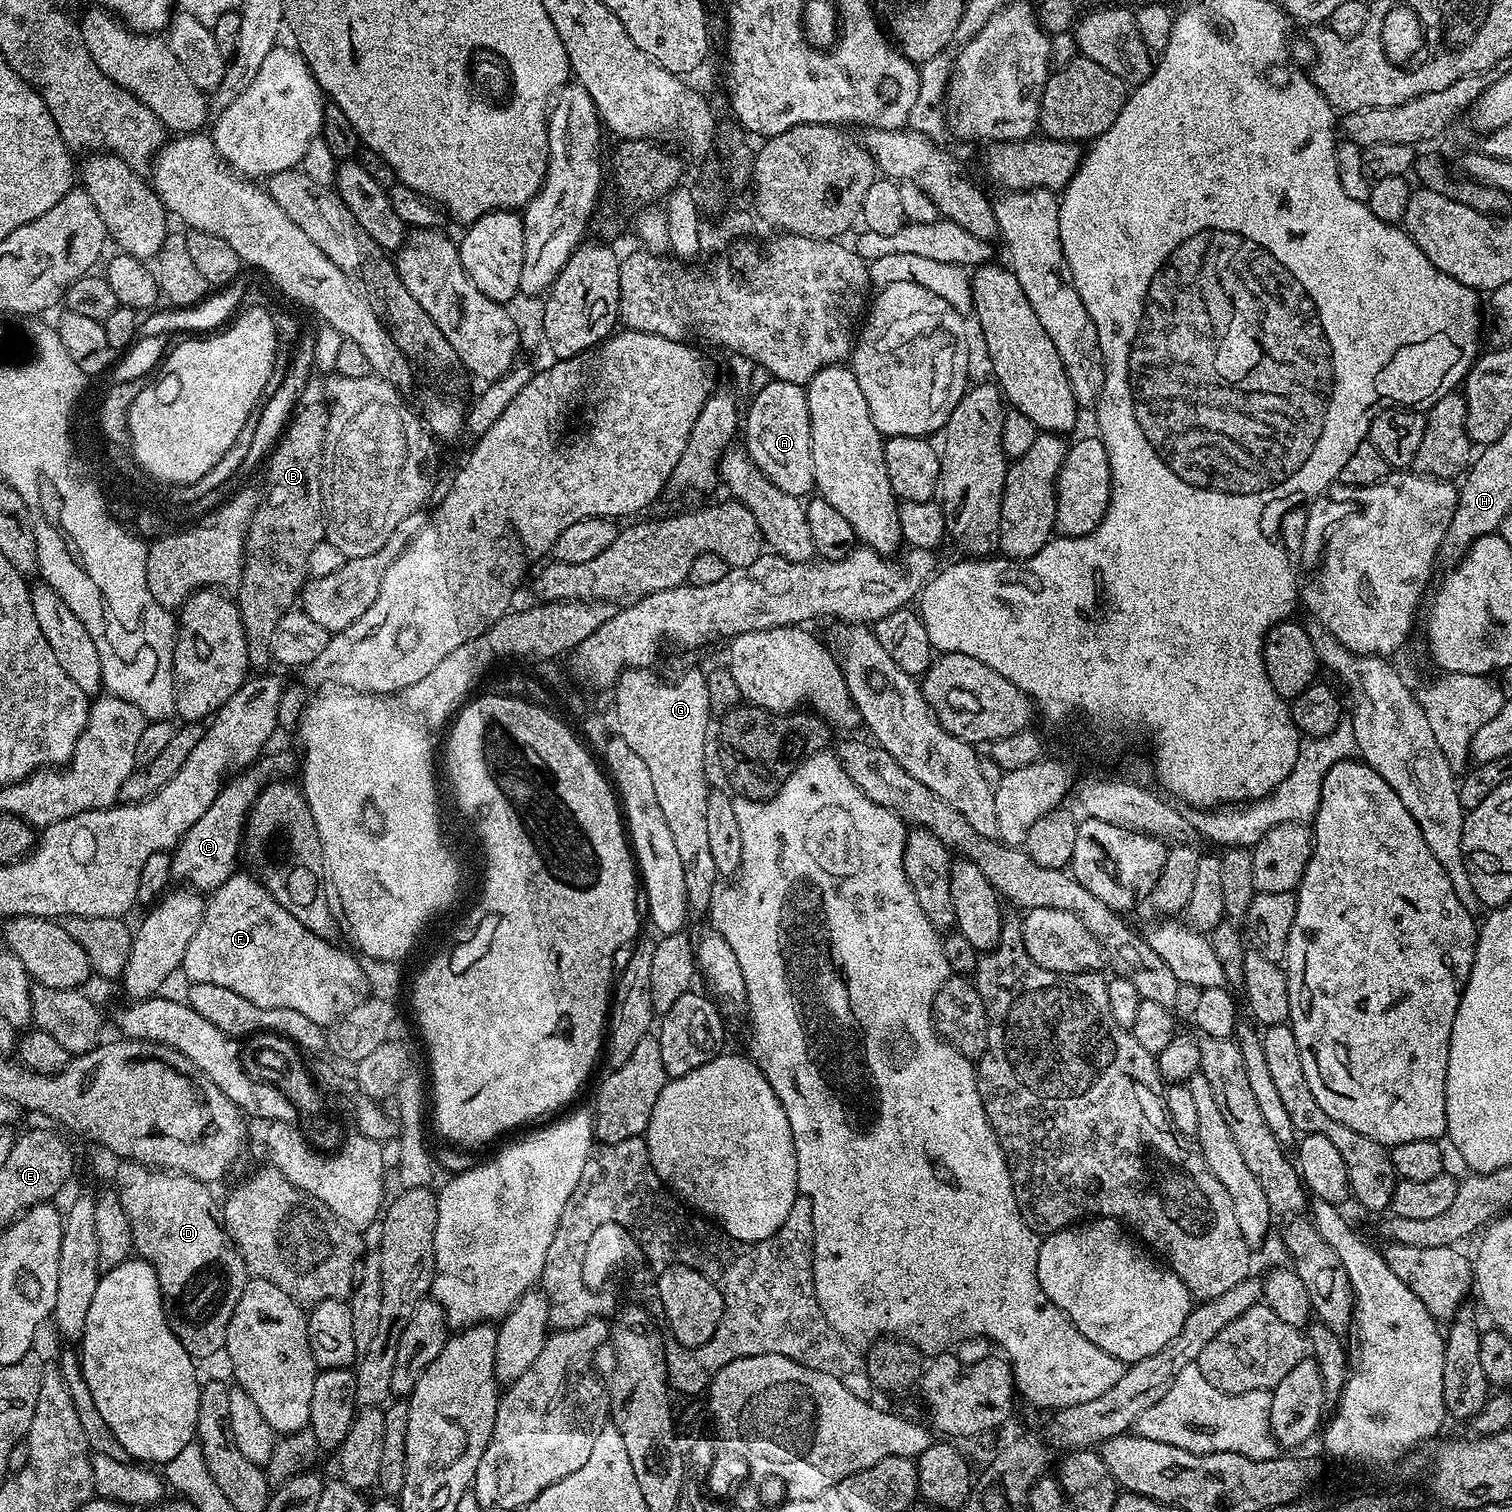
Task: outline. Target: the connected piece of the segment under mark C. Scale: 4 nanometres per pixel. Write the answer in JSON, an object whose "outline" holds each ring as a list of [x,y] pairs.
{"outline":[[[276,752],[273,756],[265,755],[259,762],[245,767],[232,781],[221,787],[214,798],[210,810],[186,830],[171,853],[173,881],[185,880],[185,885],[199,890],[201,893],[211,893],[225,882],[238,870],[236,859],[242,856],[242,841],[244,826],[248,823],[248,813],[252,810],[252,803],[264,789],[265,784],[277,779],[288,778],[297,771],[298,756],[292,752]]]}

